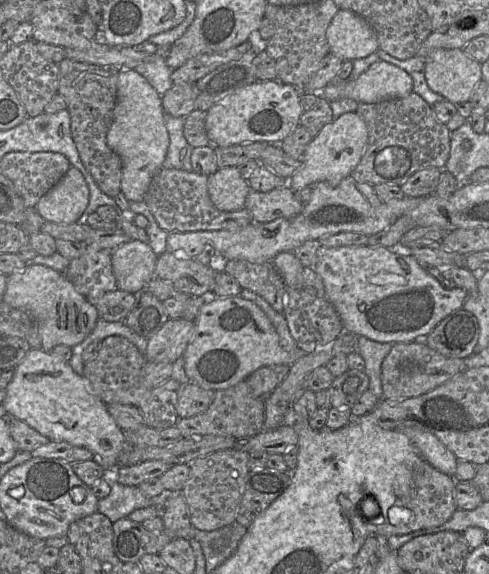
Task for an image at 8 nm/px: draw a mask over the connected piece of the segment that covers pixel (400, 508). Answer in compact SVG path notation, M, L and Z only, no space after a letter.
M422 461L419 469L414 473L413 485L409 495L396 500L394 506L389 509L389 522L383 522L381 514L367 520L370 524L373 524L374 534L372 535L383 535L388 538L391 535L408 534L444 524L457 509L454 497L455 484L456 481L453 477L440 472L427 461Z

